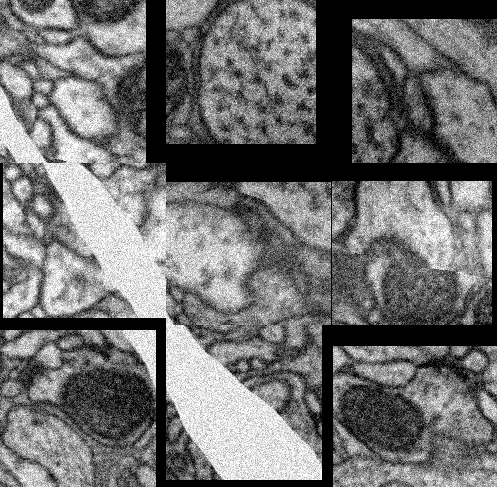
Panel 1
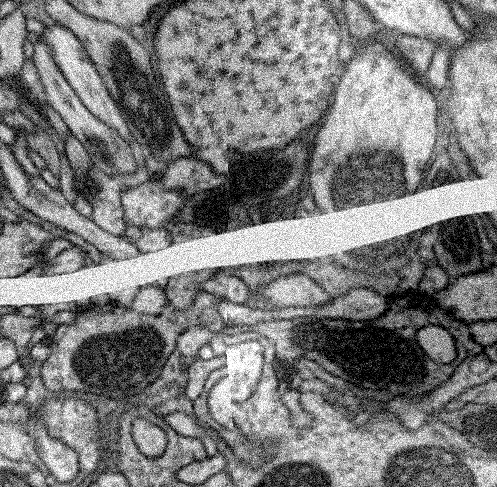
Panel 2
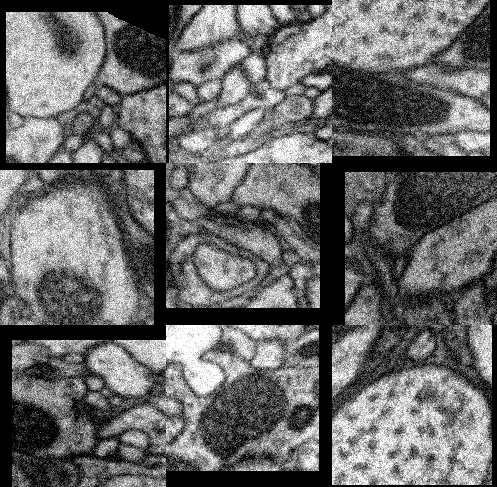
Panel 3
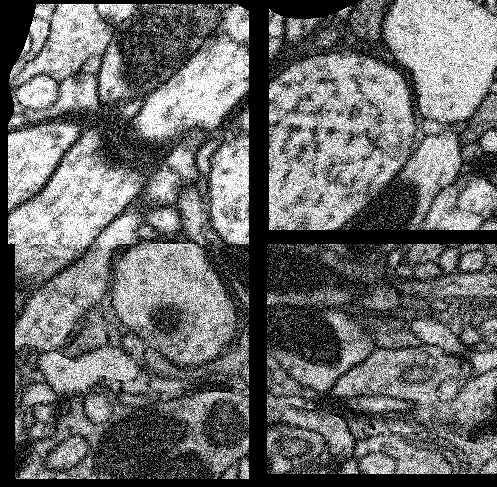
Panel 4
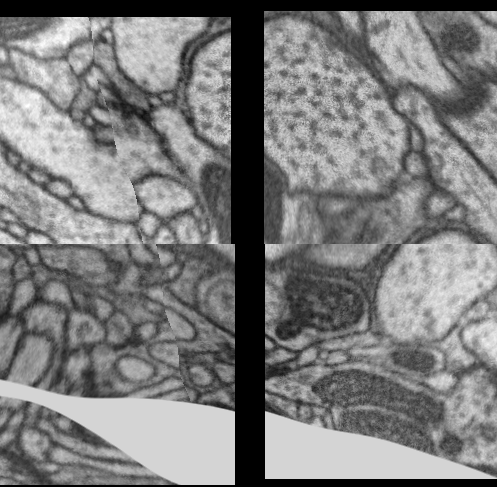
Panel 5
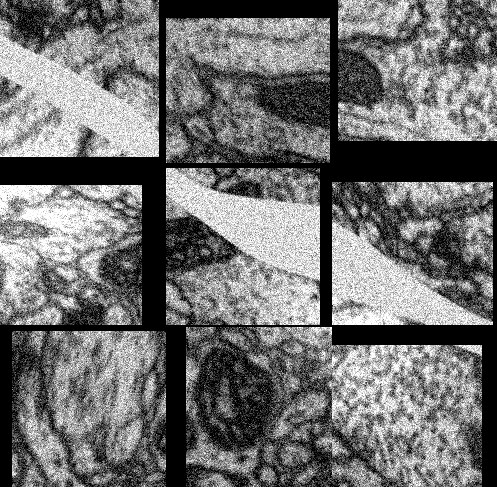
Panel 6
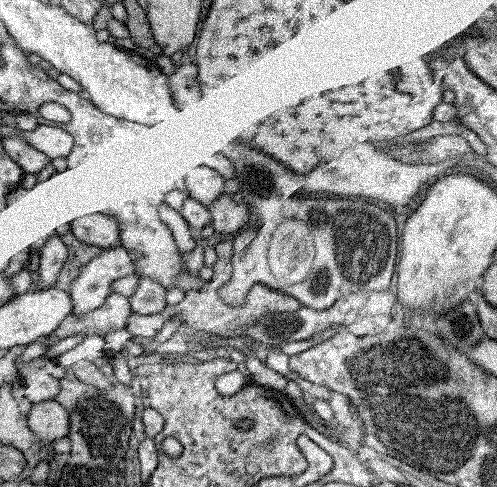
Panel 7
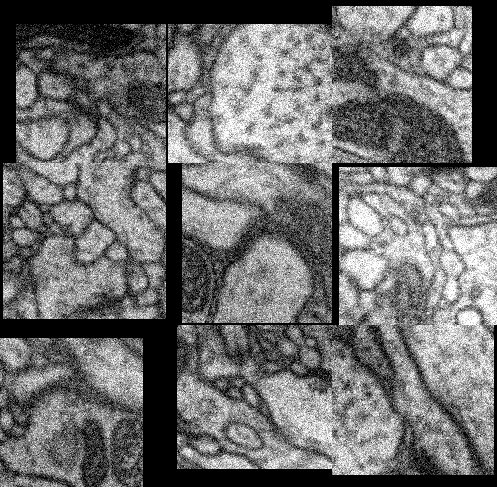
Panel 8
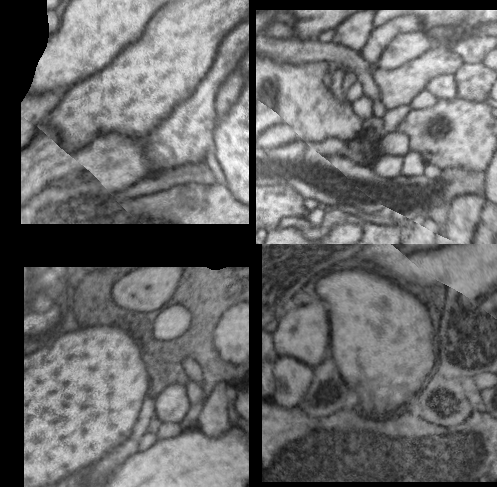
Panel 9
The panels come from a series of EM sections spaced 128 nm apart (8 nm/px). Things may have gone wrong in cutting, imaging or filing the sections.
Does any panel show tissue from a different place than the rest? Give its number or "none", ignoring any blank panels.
6

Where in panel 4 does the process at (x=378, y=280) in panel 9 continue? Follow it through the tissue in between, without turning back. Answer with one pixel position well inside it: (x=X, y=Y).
(x=164, y=291)

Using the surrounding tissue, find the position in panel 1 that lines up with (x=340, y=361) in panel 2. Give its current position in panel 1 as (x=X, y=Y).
(x=370, y=434)

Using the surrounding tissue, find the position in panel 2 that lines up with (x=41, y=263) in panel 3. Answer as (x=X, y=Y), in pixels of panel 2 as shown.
(x=398, y=166)

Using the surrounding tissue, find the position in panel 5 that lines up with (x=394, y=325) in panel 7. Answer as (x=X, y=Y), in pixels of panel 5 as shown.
(x=365, y=366)

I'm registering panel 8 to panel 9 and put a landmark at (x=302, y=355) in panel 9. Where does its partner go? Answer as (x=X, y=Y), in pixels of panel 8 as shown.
(x=428, y=39)

